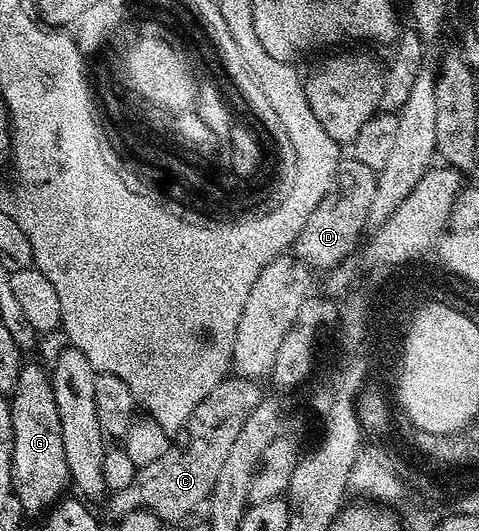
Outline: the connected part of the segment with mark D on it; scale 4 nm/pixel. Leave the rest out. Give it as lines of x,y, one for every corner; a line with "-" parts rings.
355,159
341,160
336,169
335,185
326,199
314,207
310,219
306,219
302,231
296,237
294,256
297,261
316,271
331,271
351,258
348,256
355,251
364,228
370,225
368,216
374,202
377,174
377,170
366,167
366,163
358,163

